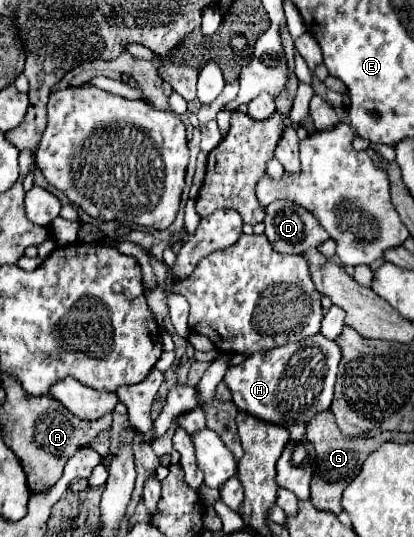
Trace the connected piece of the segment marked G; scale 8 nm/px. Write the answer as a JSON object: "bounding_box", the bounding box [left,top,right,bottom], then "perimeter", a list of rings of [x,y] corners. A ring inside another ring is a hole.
{"bounding_box":[306,410,398,514],"perimeter":[[[330,410],[318,412],[316,416],[312,416],[312,420],[308,420],[308,432],[306,432],[306,438],[316,448],[316,466],[314,466],[314,476],[310,480],[312,502],[320,510],[340,514],[342,512],[340,496],[344,492],[344,486],[348,486],[348,480],[352,480],[352,476],[358,474],[366,456],[370,456],[382,442],[396,440],[396,436],[398,436],[396,432],[382,432],[376,436],[370,436],[370,434],[366,434],[366,436],[344,436],[340,432],[340,428],[336,426],[336,420],[334,420]]]}

